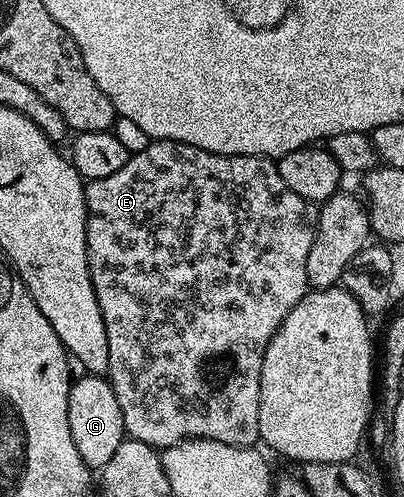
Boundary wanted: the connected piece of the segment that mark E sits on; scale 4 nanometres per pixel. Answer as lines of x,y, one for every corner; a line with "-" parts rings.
153,140
148,143
145,149
140,149
131,154
122,167
122,171
117,171
115,175
110,175
106,179
87,182
84,194
88,204
88,266
94,283
94,291
98,299
98,307
102,311
102,319
106,323
106,339
110,339
110,367
106,374
111,381
114,391
118,395
118,407
122,407
122,419
124,420
124,432
133,441
141,441
151,445
157,451
163,451
170,448
171,445
177,445
183,441
191,441
194,437
205,437
218,443
230,443
231,445
255,446
260,441
260,432
258,431
258,411
260,410
260,380
262,379
262,363
266,355
266,349
272,336
278,331
278,327
286,319
286,315
291,309
303,299
304,294
309,292
310,286
308,276
306,275
306,259
310,256
310,247
314,247
316,242
316,219
317,210
313,202
302,199
286,183
280,174
280,166
271,157
251,157
250,155
218,155
206,151
202,147
194,147
190,143
181,141
158,141

